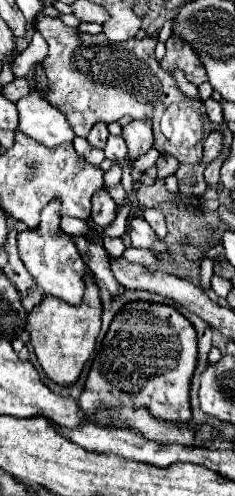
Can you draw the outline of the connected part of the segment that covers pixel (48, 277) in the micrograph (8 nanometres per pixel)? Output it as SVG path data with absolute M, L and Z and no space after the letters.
M53 201L53 205L47 205L45 211L41 213L41 223L37 229L27 229L27 231L19 233L19 237L17 237L19 255L39 287L43 287L49 295L53 295L57 299L63 299L71 305L79 305L83 291L85 291L83 273L89 269L83 263L71 237L59 231L59 219L61 219L59 205L57 205L57 201Z

